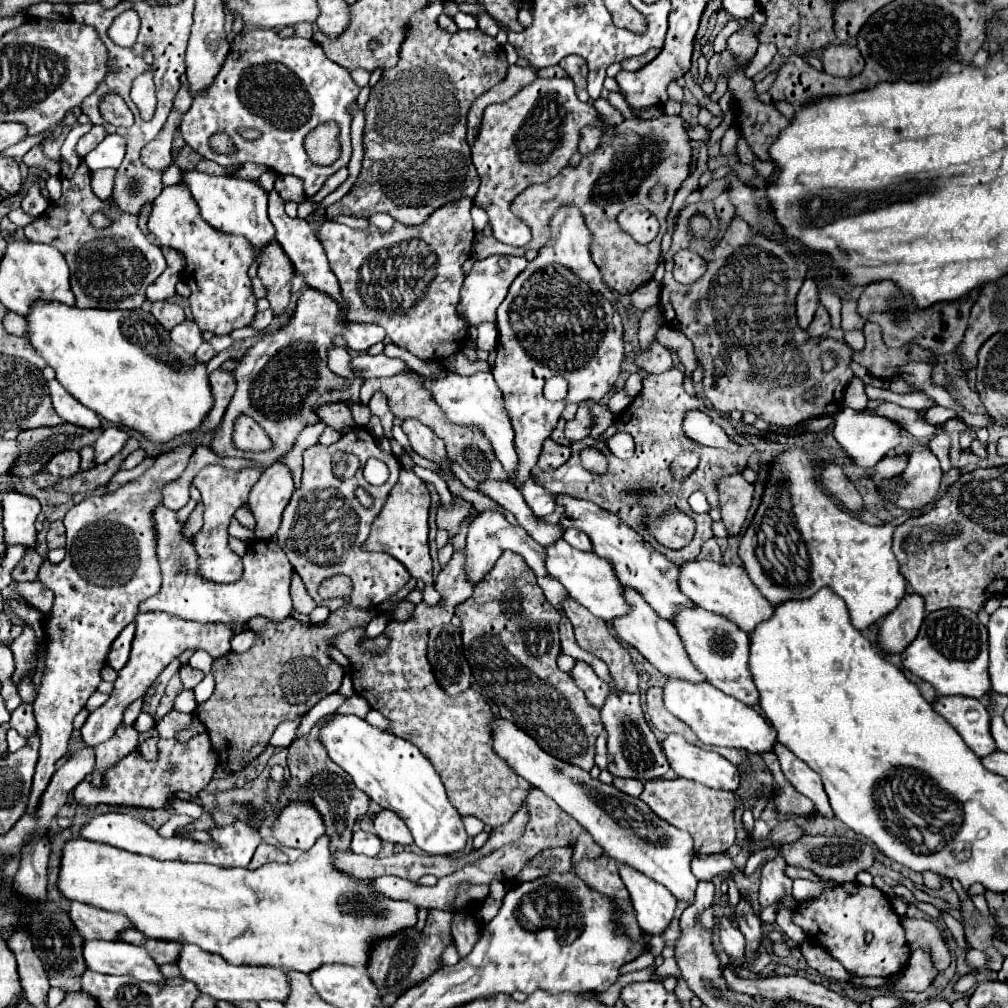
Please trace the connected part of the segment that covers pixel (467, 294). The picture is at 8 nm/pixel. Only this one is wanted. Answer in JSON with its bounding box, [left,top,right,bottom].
[457,256,527,328]

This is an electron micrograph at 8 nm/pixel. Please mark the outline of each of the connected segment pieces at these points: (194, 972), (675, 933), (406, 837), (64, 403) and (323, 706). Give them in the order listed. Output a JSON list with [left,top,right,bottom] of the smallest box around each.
[[177,944,289,1004],[661,920,679,948],[375,810,413,846],[49,380,103,430],[299,694,345,736]]

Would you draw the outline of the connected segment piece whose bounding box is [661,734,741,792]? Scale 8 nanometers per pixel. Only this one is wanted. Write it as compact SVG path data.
M669 734L661 746L677 776L719 790L735 792L739 788L741 770L721 754L689 744L677 734Z

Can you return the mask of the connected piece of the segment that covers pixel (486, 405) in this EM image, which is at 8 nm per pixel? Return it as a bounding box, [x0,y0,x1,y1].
[425,372,517,478]

